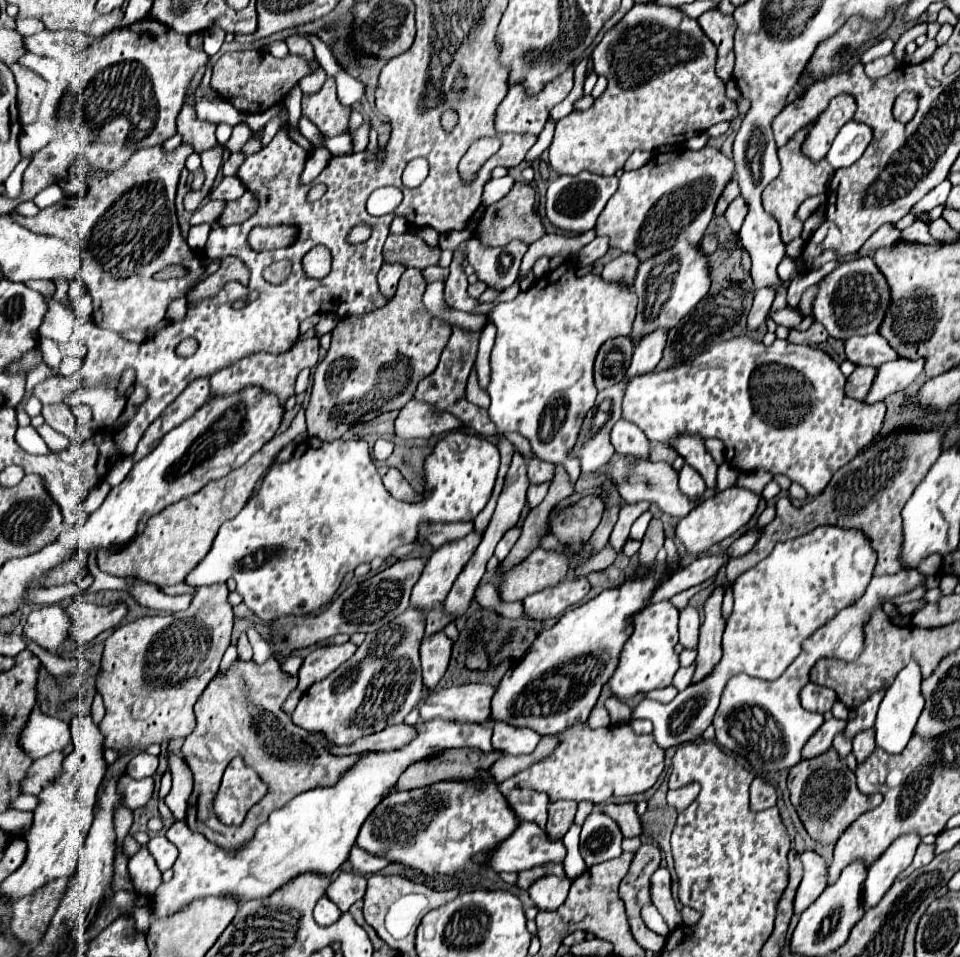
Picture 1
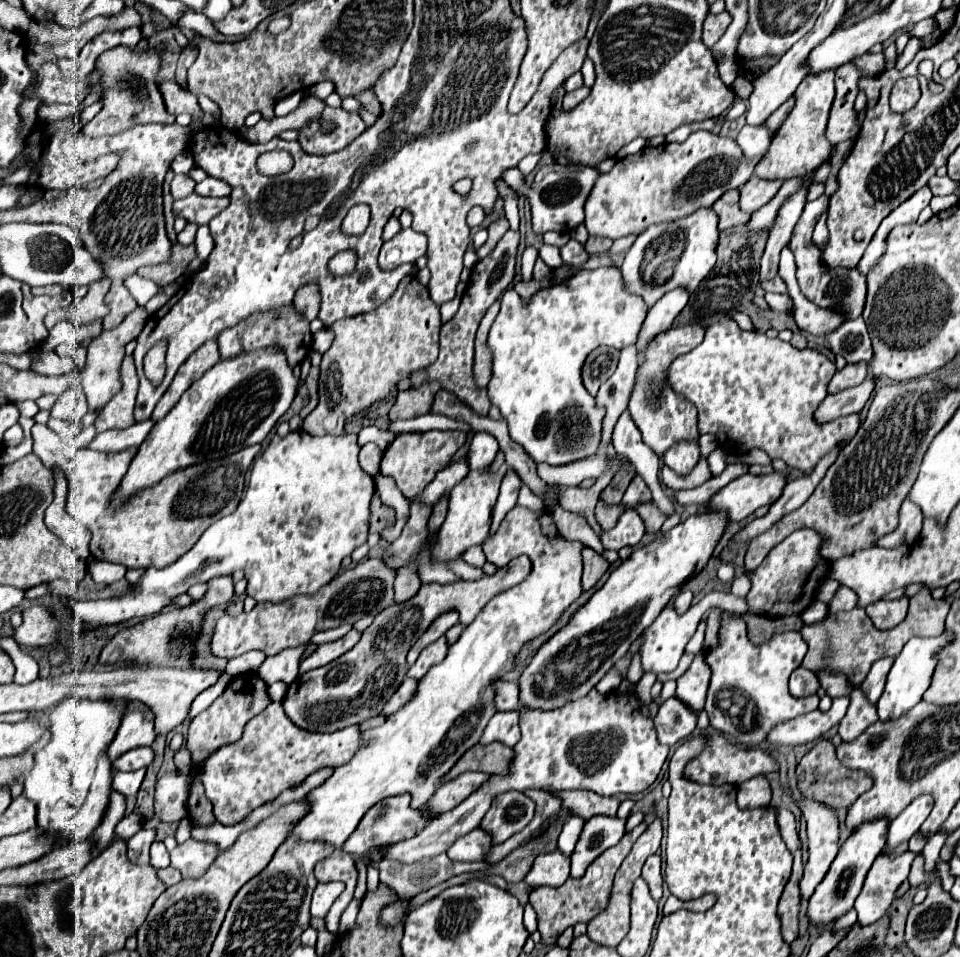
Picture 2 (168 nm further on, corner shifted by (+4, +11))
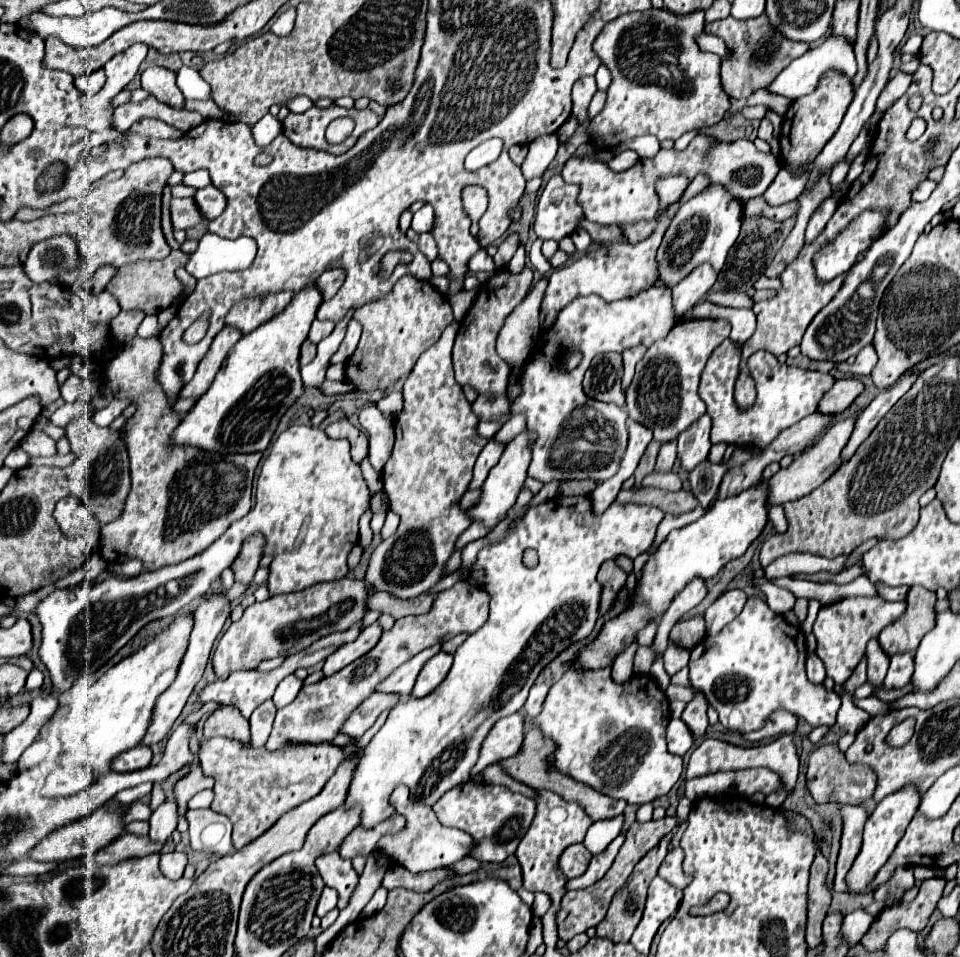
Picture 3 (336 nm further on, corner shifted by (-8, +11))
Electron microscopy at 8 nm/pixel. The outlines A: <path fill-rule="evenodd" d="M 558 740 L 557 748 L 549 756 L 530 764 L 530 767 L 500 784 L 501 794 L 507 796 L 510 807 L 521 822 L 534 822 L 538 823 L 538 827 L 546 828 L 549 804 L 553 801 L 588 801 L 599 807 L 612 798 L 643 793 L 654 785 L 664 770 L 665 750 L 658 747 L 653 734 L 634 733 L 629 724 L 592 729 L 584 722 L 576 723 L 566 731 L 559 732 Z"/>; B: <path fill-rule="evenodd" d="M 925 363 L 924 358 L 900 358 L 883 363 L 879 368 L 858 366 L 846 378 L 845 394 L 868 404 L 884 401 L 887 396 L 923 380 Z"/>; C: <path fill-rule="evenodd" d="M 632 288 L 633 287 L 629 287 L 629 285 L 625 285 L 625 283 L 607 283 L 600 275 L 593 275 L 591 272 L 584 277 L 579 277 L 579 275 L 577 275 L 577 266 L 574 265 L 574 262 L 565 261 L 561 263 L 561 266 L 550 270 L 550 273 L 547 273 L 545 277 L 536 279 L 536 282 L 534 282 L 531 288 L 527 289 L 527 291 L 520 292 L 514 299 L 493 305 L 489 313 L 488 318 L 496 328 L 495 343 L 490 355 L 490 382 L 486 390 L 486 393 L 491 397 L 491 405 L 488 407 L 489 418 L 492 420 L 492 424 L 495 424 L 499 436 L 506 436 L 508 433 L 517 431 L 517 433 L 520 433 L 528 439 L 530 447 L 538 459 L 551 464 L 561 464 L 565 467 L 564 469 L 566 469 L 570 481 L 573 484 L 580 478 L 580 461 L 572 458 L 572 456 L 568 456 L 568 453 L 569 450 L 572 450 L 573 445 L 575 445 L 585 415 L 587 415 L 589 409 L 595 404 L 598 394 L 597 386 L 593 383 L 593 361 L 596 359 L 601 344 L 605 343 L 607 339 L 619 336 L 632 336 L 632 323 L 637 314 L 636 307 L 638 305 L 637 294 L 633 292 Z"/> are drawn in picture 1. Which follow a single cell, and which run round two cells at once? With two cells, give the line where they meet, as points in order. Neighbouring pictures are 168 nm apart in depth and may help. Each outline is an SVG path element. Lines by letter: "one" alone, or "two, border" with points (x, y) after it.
A: two, border (507, 796), (516, 785), (519, 785), (543, 792), (550, 801)
B: two, border (878, 368), (876, 376), (864, 396), (864, 400)
C: one

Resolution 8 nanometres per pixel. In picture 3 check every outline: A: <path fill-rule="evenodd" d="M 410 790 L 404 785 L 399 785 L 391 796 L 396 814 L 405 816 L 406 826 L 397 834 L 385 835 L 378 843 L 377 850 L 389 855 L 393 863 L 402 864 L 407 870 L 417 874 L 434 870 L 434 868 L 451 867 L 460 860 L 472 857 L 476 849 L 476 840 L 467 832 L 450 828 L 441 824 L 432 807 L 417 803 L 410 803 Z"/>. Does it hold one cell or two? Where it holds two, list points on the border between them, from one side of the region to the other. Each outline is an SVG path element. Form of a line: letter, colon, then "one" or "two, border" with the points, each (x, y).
A: one

